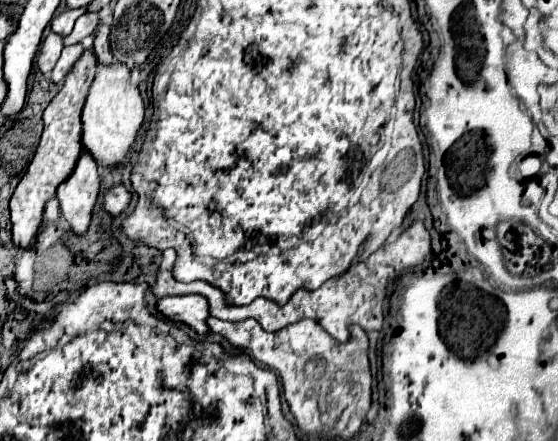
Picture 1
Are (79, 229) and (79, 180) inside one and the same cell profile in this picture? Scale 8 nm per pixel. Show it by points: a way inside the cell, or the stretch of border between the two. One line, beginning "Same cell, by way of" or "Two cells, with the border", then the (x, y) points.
Same cell, by way of (85, 209)

